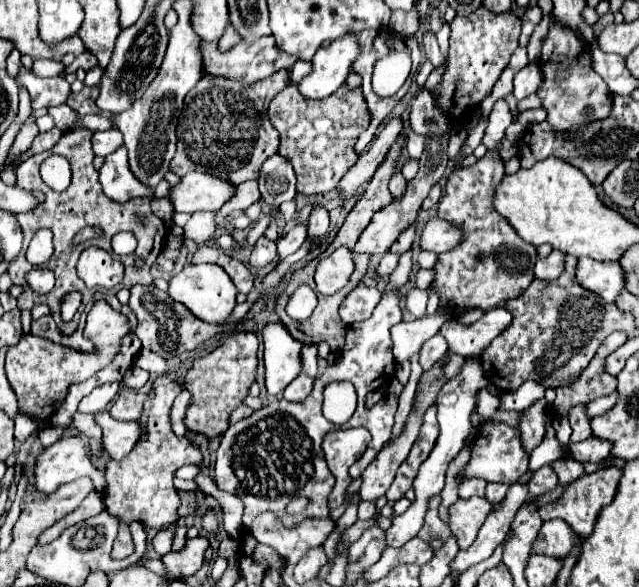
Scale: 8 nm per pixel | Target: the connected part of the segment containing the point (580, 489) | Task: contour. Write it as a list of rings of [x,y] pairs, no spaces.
[[[606,468],[606,470],[600,470],[600,472],[592,474],[592,476],[584,476],[582,480],[576,480],[574,486],[566,486],[564,488],[562,496],[556,502],[540,506],[542,520],[562,518],[576,534],[580,534],[582,538],[588,538],[592,534],[592,530],[594,530],[594,524],[598,520],[600,510],[614,500],[616,492],[618,492],[620,478],[622,478],[622,470],[618,470],[618,468]]]

